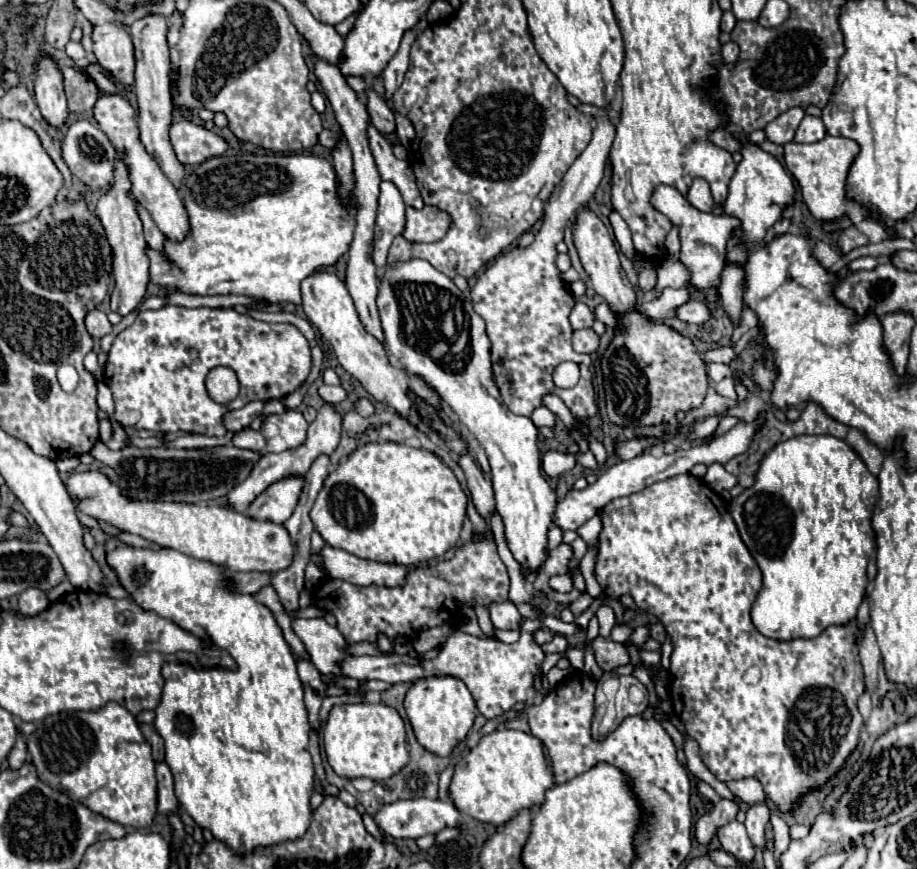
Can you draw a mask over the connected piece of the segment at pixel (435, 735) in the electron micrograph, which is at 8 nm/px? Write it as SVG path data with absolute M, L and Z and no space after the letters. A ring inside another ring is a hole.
M428 677L412 683L404 699L404 709L416 741L438 757L448 757L454 747L464 741L476 717L476 703L468 687L456 677Z

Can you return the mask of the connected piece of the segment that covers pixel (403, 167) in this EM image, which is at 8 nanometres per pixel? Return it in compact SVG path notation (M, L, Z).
M368 121L366 135L368 135L370 151L374 155L380 177L386 179L386 181L392 181L400 189L400 193L404 197L404 203L408 207L422 209L424 201L420 197L420 191L416 189L416 179L414 179L414 173L412 173L410 165L406 161L400 161L400 159L394 157L388 141L376 131L376 127L370 121Z

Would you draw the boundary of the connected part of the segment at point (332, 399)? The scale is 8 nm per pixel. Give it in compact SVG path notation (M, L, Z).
M320 385L318 387L318 395L326 401L326 403L336 403L342 401L346 397L346 391L342 387L332 387L332 385Z

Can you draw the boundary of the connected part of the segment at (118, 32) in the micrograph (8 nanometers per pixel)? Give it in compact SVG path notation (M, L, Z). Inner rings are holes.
M106 21L102 25L92 25L90 39L98 63L106 71L116 75L116 79L130 95L134 85L132 65L136 63L134 63L134 49L128 27L124 23L112 23L112 21Z

